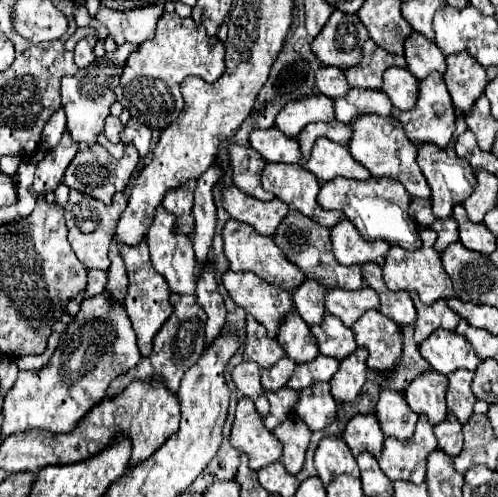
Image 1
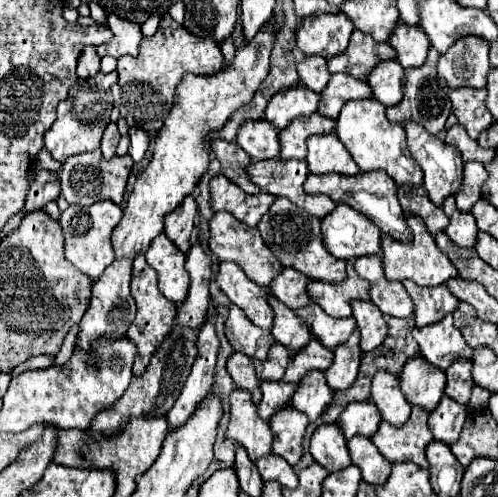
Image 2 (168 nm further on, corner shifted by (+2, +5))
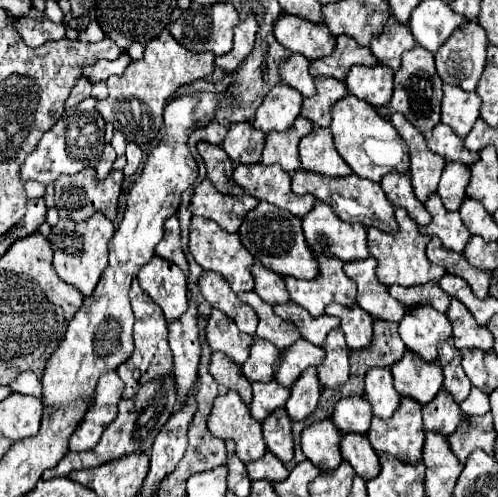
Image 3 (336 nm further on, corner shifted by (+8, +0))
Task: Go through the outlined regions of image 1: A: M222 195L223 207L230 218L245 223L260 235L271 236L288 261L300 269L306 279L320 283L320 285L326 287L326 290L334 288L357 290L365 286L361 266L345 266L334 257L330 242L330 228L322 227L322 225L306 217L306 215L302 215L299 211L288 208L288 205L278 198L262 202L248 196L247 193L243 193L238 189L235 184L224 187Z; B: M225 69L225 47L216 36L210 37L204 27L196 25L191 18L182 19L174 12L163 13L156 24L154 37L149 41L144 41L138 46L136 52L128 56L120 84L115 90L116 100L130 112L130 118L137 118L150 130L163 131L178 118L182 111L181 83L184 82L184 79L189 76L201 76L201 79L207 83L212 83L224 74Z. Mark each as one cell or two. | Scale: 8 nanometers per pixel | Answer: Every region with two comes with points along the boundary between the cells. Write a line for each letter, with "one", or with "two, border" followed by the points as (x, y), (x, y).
A: two, border (289, 208), (280, 222), (271, 236)
B: one

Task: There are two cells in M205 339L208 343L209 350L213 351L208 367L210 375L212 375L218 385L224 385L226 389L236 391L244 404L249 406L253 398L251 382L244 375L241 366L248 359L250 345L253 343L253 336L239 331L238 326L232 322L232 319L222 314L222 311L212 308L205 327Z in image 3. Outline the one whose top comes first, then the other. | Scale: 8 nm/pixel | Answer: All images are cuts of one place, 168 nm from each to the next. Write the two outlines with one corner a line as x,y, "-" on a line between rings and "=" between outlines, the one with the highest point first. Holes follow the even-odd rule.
213,308
205,327
205,339
209,350
228,356
240,366
248,359
253,343
253,336
239,331
232,319
=
213,352
208,371
218,385
224,385
226,389
236,391
244,404
249,406
253,398
251,382
244,375
240,365
220,352

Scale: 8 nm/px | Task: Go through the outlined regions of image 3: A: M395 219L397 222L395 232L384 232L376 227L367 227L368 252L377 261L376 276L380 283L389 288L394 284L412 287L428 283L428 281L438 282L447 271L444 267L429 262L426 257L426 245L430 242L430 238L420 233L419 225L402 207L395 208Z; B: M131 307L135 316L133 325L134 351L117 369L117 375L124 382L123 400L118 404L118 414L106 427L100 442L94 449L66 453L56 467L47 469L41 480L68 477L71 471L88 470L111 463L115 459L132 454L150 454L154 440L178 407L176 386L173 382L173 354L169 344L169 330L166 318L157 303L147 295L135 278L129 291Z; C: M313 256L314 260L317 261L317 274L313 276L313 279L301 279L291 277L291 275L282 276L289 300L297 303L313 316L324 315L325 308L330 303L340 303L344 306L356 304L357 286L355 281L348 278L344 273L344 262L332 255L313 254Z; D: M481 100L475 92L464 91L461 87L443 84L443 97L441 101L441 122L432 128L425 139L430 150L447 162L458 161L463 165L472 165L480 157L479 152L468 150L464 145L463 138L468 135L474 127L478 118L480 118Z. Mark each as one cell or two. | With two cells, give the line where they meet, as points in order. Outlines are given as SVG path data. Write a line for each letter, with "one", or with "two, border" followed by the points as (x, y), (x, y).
A: one
B: two, border (171, 374), (146, 382), (133, 397), (123, 399)
C: one
D: two, border (441, 122), (447, 124), (462, 138)

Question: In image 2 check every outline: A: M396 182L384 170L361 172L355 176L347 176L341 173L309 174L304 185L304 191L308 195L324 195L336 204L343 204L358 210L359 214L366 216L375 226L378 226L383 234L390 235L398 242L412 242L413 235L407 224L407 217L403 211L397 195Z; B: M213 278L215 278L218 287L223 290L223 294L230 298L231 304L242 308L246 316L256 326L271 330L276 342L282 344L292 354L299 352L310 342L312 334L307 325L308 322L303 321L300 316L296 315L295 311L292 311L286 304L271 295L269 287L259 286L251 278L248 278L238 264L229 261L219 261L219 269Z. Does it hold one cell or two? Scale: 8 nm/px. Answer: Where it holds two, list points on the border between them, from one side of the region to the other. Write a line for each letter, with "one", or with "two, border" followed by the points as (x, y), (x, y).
A: one
B: two, border (271, 295), (267, 298), (267, 302), (273, 312), (271, 330)

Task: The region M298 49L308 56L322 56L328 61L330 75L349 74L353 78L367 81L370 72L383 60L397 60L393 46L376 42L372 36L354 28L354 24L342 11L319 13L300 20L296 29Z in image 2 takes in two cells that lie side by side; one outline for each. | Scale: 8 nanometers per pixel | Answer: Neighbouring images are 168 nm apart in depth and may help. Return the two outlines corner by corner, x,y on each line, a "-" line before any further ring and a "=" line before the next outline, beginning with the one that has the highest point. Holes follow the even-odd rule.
342,11
314,14
300,20
296,42
303,54
322,56
328,61
348,48
354,30
352,20
=
355,29
348,48
340,56
328,60
328,71
330,75
349,74
353,78
367,81
370,72
383,60
397,60
393,46
386,42
376,42
372,36

